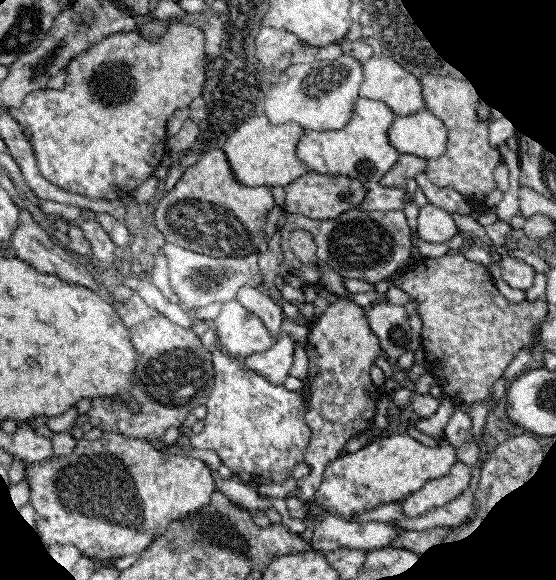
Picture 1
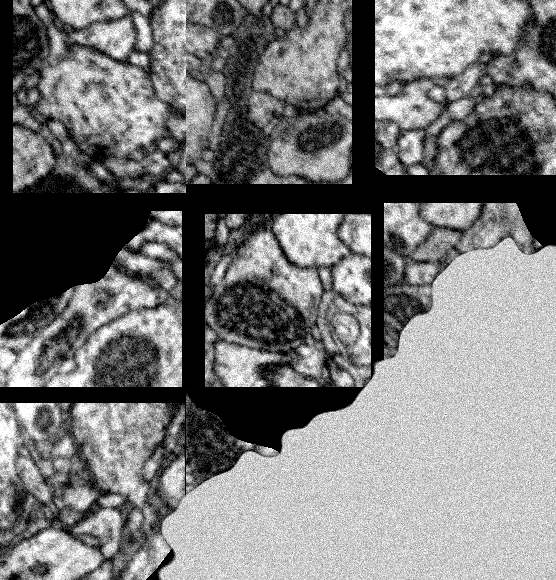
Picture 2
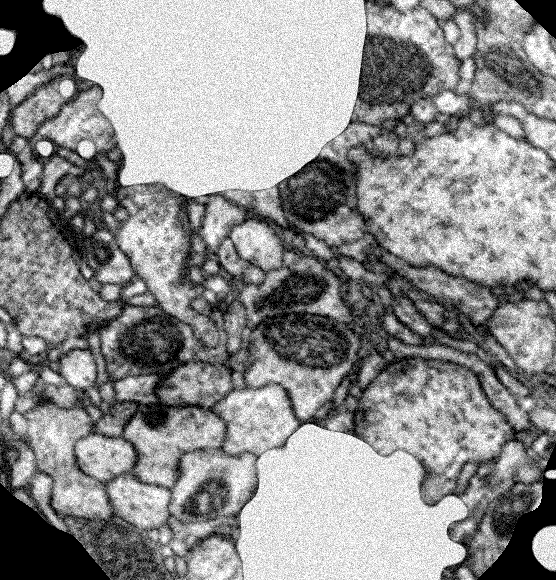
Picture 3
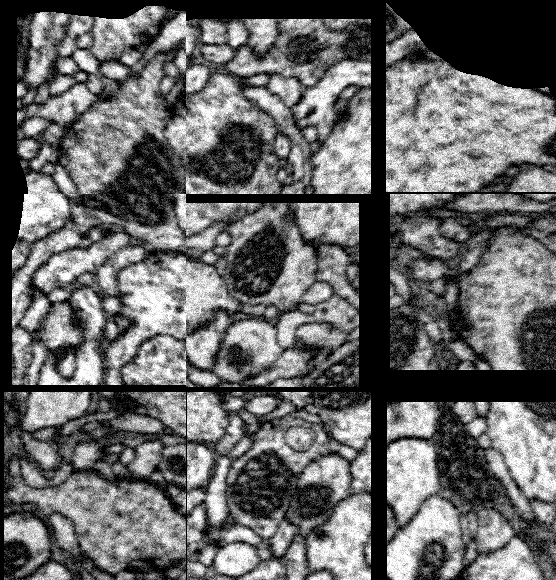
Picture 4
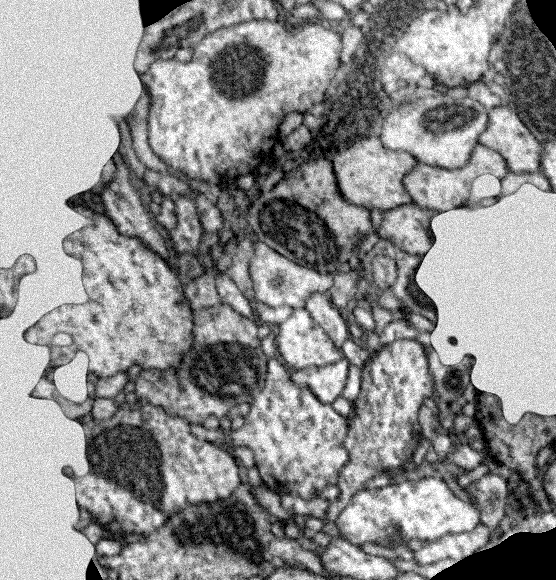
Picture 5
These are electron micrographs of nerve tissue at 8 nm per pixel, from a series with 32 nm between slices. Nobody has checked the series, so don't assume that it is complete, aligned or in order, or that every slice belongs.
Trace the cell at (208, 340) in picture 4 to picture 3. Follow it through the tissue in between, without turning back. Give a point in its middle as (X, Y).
(221, 218)

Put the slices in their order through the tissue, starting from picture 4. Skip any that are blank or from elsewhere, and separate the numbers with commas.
4, 2, 5, 1, 3

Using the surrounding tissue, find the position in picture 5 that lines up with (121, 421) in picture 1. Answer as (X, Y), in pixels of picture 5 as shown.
(165, 399)

